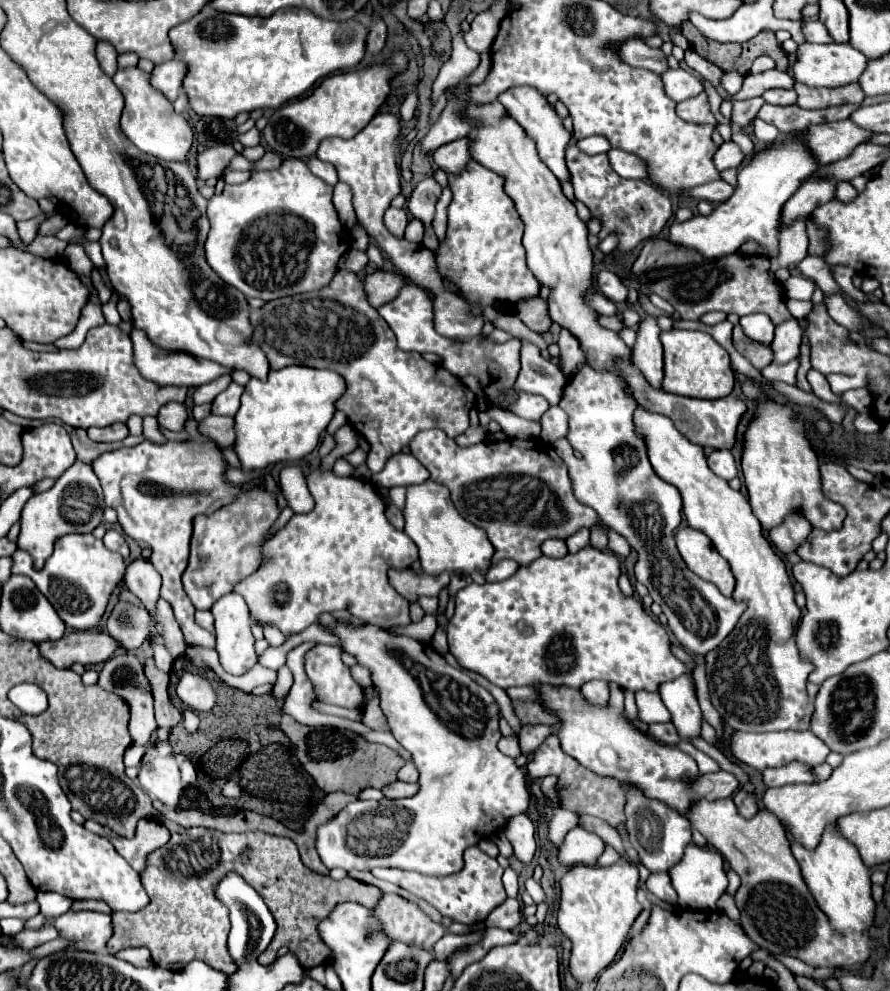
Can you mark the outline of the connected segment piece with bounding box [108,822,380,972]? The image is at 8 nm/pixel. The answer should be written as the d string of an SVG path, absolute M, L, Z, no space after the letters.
M170 822L168 844L148 854L146 868L140 874L142 886L150 896L150 904L134 914L112 914L114 934L108 940L108 952L116 954L124 948L146 946L152 952L152 962L162 968L180 970L190 960L198 958L214 970L232 972L232 958L226 952L230 920L224 906L214 898L212 892L212 884L218 882L226 870L240 872L244 874L246 882L256 884L258 894L276 916L278 930L274 940L258 957L258 962L265 966L276 962L278 950L282 946L294 950L294 956L306 968L326 964L330 958L330 948L320 938L318 924L328 918L342 902L356 902L372 908L380 898L380 890L376 886L358 882L350 876L334 880L330 876L312 872L302 864L298 848L290 838L270 836L264 832L222 834L208 828L204 828L204 832L198 828L186 830Z

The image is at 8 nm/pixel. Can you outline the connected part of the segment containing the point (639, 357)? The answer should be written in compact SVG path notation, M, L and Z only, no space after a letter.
M648 316L640 322L638 340L634 344L634 362L636 368L646 376L650 386L662 390L664 362L662 362L662 344L658 340L658 334L660 328L656 324L656 318Z

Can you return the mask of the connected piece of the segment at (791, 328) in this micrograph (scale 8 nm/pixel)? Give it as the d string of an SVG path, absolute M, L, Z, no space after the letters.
M784 320L776 324L774 334L776 334L772 340L772 350L776 352L774 364L784 364L796 358L800 352L800 342L802 342L802 328L798 320L788 320L788 322Z

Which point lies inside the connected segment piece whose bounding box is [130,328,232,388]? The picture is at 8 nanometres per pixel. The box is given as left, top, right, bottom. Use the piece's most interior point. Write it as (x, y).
(164, 368)

